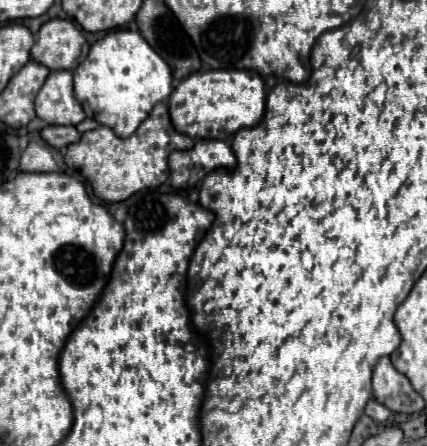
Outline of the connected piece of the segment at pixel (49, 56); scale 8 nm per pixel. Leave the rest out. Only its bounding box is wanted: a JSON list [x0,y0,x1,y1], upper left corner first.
[30,18,86,70]

